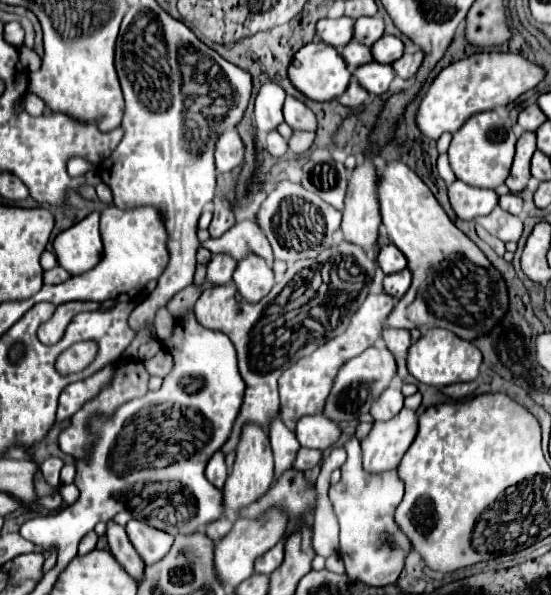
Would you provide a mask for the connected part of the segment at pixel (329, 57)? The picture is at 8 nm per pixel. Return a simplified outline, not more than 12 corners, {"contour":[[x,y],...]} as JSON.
{"contour":[[312,41],[294,55],[288,79],[312,101],[332,101],[350,77],[334,47]]}

